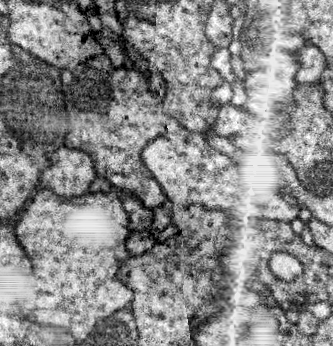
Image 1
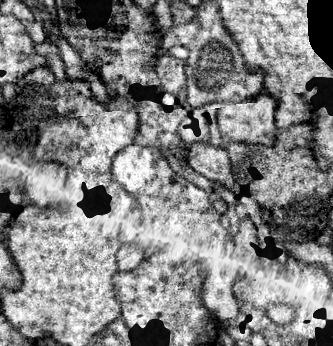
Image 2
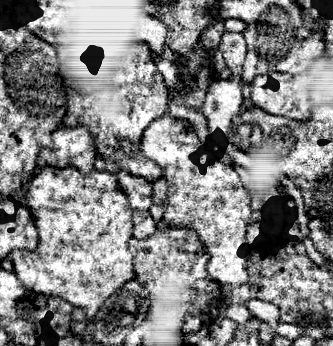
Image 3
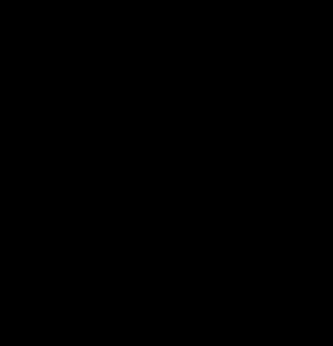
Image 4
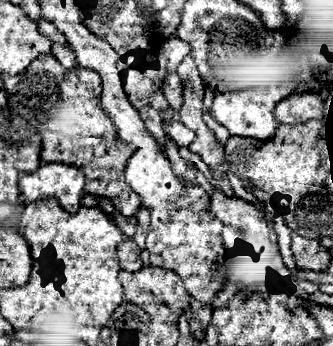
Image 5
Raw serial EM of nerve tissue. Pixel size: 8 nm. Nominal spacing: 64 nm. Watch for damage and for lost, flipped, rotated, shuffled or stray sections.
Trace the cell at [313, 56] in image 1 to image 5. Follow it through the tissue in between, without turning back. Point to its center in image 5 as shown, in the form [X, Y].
[297, 108]

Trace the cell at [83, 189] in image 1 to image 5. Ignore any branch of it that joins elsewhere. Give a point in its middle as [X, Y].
[62, 182]

